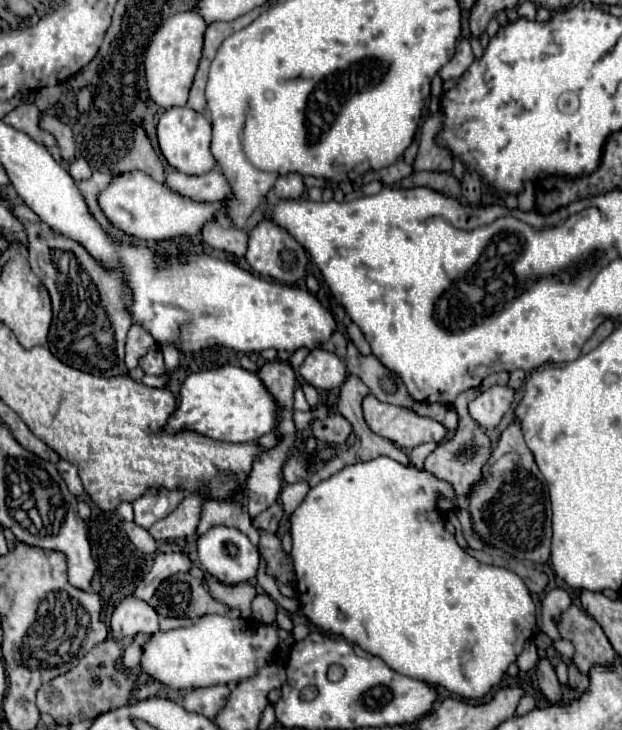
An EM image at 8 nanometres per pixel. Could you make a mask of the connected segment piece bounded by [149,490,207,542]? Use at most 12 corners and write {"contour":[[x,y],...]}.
{"contour":[[205,490],[187,494],[149,534],[157,542],[195,534]]}

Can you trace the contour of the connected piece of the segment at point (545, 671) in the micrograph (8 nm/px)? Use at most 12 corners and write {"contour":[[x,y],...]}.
{"contour":[[547,658],[537,664],[537,684],[549,704],[561,704],[561,684]]}

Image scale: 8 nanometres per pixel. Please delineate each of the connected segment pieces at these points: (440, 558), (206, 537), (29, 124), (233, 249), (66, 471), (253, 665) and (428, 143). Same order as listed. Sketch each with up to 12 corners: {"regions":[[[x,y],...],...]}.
{"regions":[[[391,458],[291,516],[303,614],[466,700],[537,628]],[[213,526],[197,538],[201,568],[225,584],[253,580],[257,548]],[[33,102],[15,106],[3,122],[43,144],[57,162],[59,150],[39,130],[39,108]],[[205,224],[203,240],[215,250],[245,256],[249,236],[233,224]],[[59,460],[57,470],[79,498],[85,490],[73,464]],[[205,614],[149,636],[141,670],[171,690],[245,682],[277,624]],[[441,112],[421,126],[413,172],[453,172],[451,154],[435,144]]]}

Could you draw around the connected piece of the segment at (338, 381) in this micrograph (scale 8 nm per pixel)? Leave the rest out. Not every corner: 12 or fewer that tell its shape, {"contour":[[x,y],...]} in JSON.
{"contour":[[313,348],[299,376],[315,388],[333,390],[347,368],[333,352]]}

